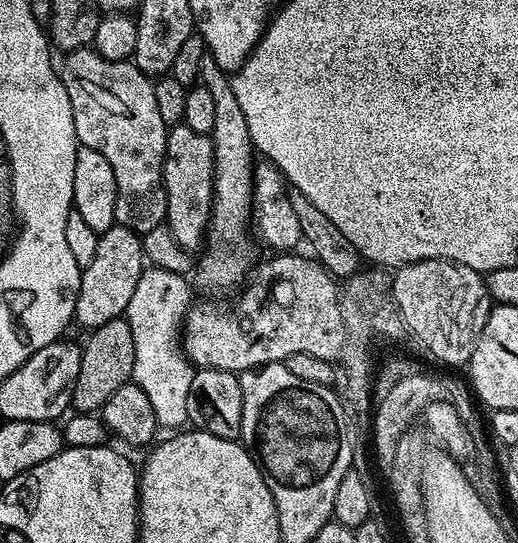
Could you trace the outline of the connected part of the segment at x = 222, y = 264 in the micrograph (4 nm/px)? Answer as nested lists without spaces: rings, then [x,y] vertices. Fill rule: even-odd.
[[[204,53],[199,60],[202,86],[213,95],[216,103],[214,130],[211,132],[215,174],[213,177],[212,212],[206,233],[205,254],[200,262],[198,276],[208,288],[237,287],[249,273],[246,246],[243,237],[250,228],[252,218],[252,189],[255,181],[254,149],[246,128],[246,118],[239,109],[234,95],[231,77],[218,66],[212,55]],[[245,274],[245,276],[244,276]],[[244,276],[244,277],[243,277]]]

